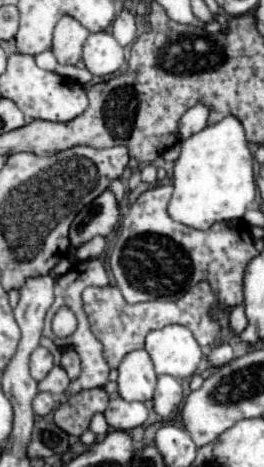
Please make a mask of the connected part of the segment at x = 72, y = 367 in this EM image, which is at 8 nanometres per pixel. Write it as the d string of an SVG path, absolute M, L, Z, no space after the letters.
M74 353L62 355L62 365L64 365L70 379L78 379L78 375L80 375L80 359L78 359L78 355L74 355Z

